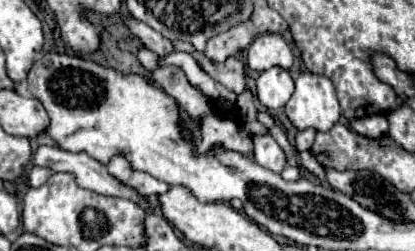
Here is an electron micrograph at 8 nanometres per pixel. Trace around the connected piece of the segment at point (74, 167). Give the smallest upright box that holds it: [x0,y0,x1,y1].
[31,145,161,209]

